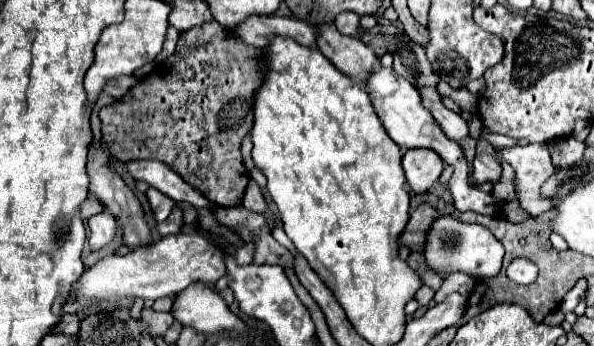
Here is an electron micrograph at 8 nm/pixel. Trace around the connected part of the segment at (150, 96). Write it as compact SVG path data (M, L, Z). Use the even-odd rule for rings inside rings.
M216 21L194 27L180 35L176 53L154 69L150 81L138 81L124 97L100 109L102 139L118 161L162 161L214 203L238 207L250 181L240 143L252 129L252 99L264 75L262 49L242 43ZM184 43L196 45L188 49Z

